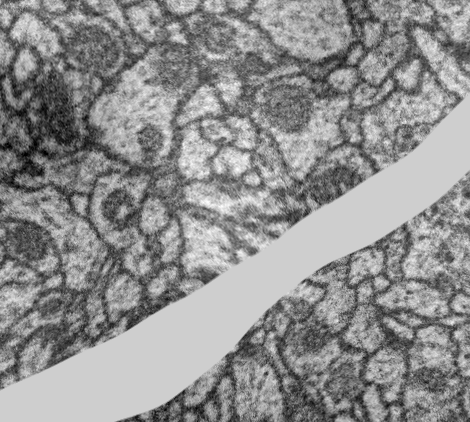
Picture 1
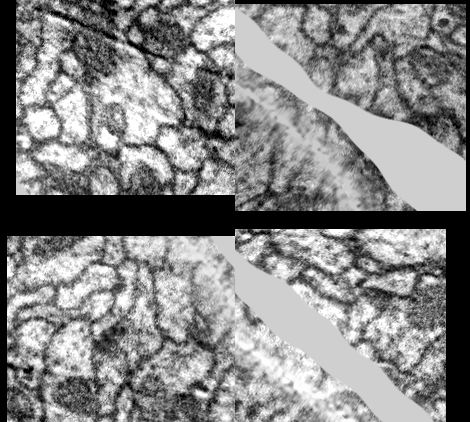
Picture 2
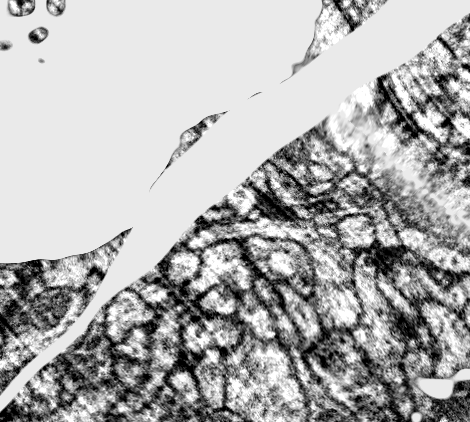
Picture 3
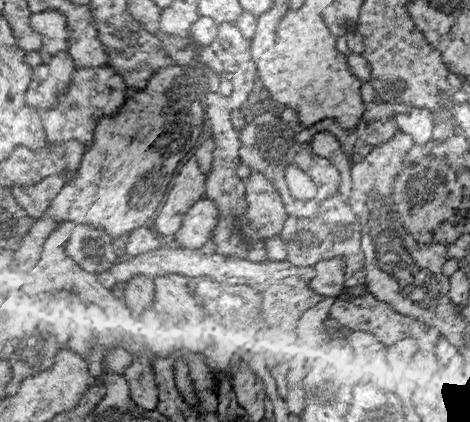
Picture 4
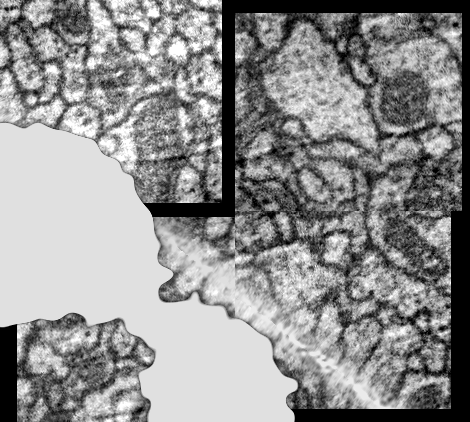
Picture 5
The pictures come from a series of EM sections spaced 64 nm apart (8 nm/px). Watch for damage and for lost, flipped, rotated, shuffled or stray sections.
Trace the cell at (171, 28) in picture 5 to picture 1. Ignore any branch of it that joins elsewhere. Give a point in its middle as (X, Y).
(144, 18)

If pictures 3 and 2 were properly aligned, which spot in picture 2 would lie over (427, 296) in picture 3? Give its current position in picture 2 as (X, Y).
(87, 310)

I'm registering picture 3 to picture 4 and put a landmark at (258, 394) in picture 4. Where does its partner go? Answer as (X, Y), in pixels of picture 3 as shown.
(367, 403)

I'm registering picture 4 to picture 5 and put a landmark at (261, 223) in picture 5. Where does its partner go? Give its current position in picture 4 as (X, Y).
(253, 249)

